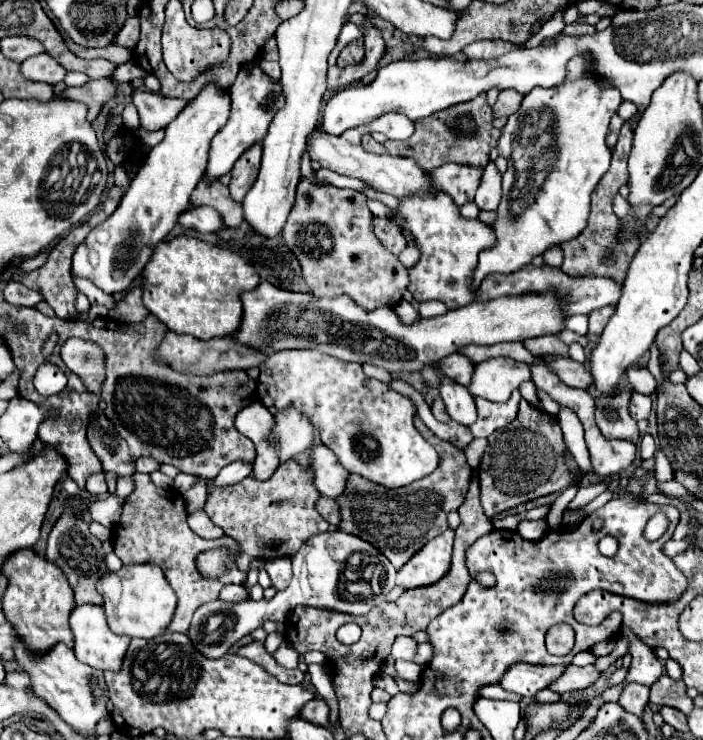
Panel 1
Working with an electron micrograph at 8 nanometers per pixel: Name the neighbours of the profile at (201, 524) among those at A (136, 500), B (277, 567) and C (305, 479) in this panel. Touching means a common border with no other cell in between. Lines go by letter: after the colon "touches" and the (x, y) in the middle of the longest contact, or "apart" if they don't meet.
A: touches (198, 534)
B: apart
C: touches (212, 522)

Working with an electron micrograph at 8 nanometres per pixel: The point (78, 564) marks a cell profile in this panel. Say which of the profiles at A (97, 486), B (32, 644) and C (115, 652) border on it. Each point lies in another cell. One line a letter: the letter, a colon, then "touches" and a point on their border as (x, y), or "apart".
A: apart
B: touches (65, 577)
C: touches (90, 603)

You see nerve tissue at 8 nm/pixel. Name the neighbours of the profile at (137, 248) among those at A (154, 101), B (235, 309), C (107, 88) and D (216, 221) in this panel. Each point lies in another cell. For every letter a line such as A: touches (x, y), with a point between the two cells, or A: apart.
A: touches (177, 115)
B: touches (150, 258)
C: apart
D: touches (183, 212)

